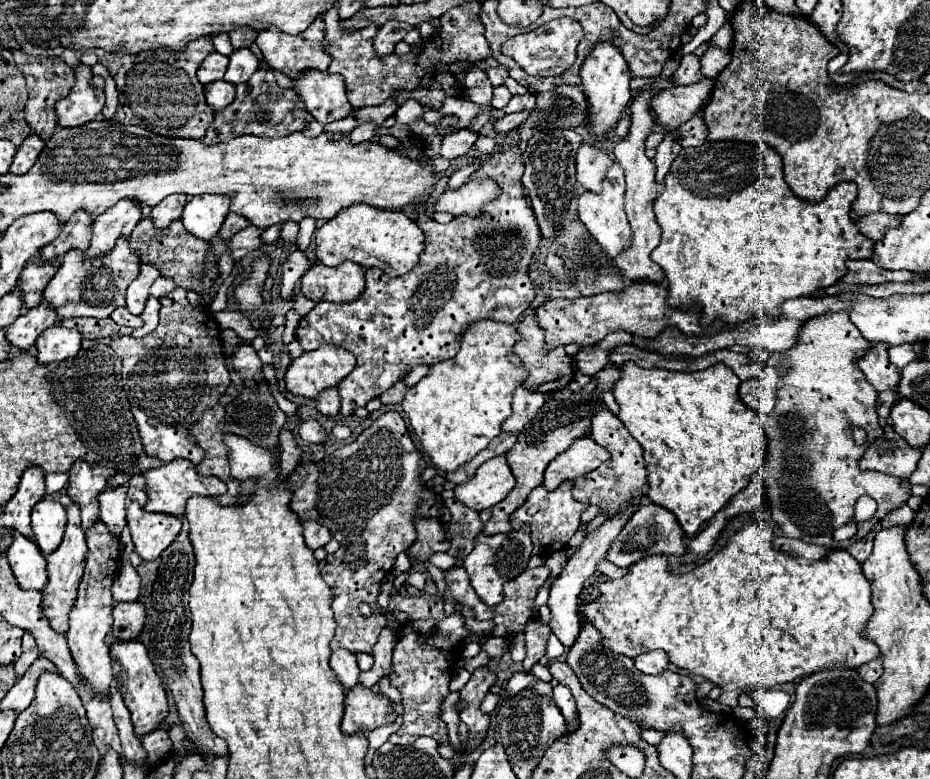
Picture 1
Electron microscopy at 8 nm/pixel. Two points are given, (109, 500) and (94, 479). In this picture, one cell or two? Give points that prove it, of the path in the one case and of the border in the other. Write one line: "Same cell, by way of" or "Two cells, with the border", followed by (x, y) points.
Two cells, with the border (100, 521), (100, 506), (98, 497), (101, 495), (101, 492), (104, 492), (107, 488)

